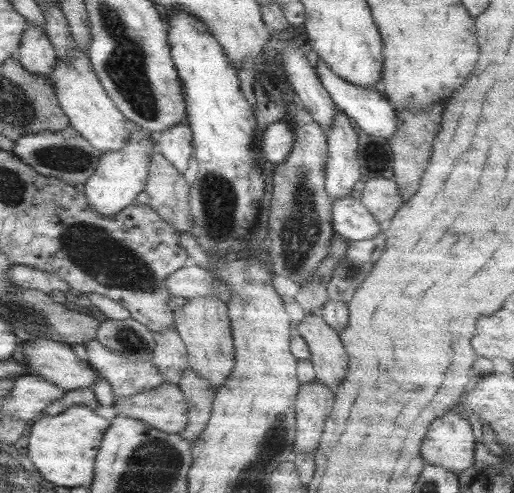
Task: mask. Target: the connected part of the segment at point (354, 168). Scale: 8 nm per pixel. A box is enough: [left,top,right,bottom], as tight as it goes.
[325,110,361,204]

